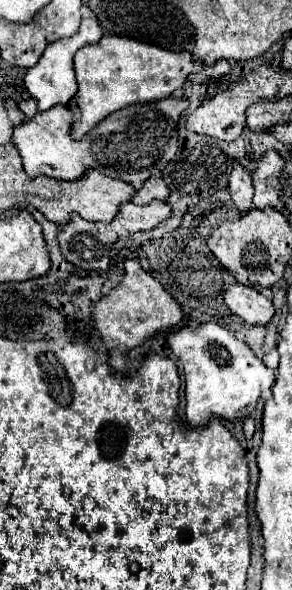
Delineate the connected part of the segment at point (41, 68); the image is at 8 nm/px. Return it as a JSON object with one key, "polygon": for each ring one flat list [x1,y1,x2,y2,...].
{"polygon":[[92,16,92,18,82,20,82,24,74,36,60,38,46,48,46,52,42,54,38,64,32,66,24,78,26,90,38,100,38,110,48,110,56,104,66,104,76,94,76,76,74,76,74,60,72,58,82,46,96,44,100,38,102,38,102,28,100,28,98,20]]}

